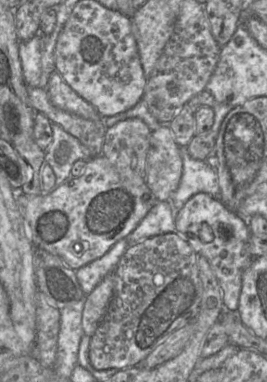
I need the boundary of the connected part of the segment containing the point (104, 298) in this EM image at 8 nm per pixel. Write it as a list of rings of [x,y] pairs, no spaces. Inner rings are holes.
[[[114,272],[109,273],[86,296],[83,313],[82,329],[85,335],[91,337],[106,314],[114,293]]]

